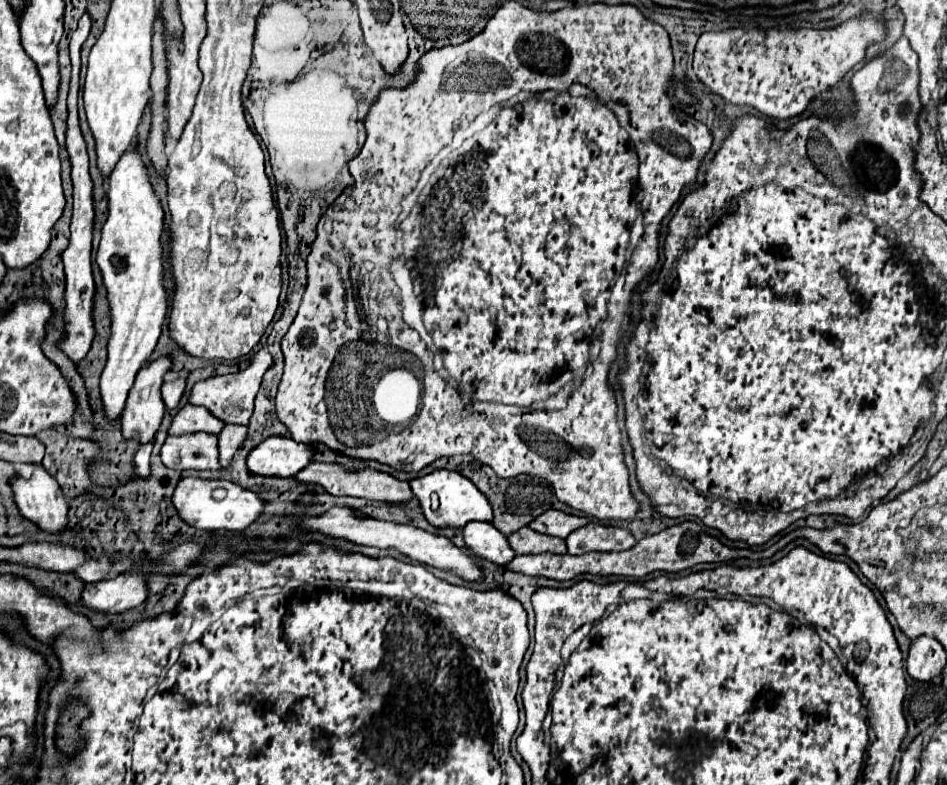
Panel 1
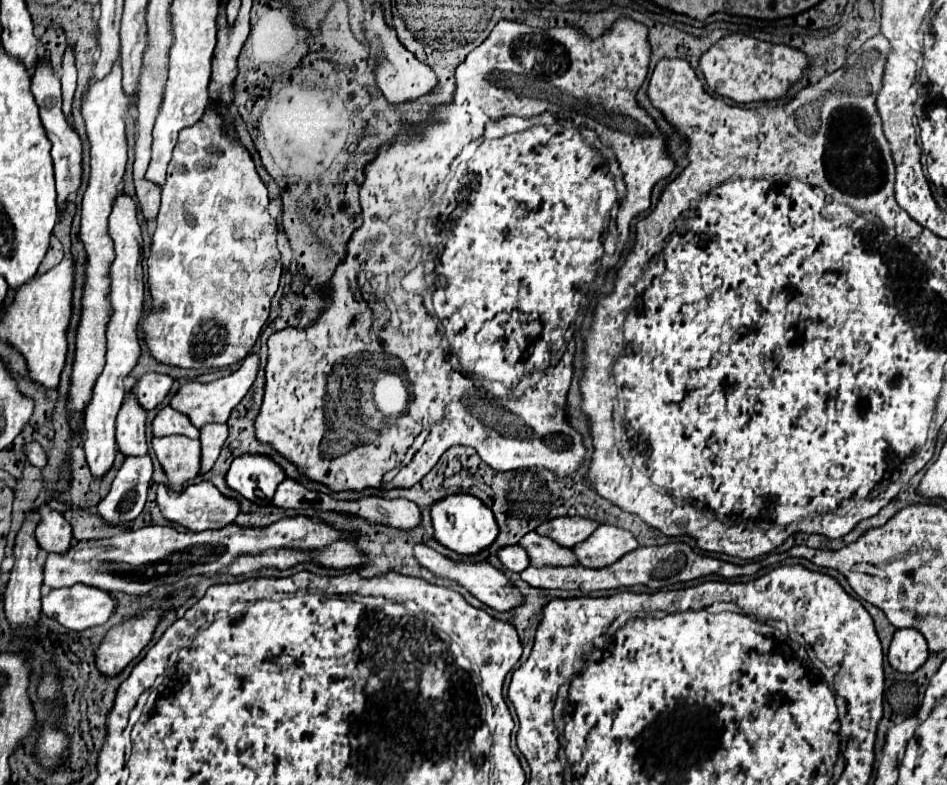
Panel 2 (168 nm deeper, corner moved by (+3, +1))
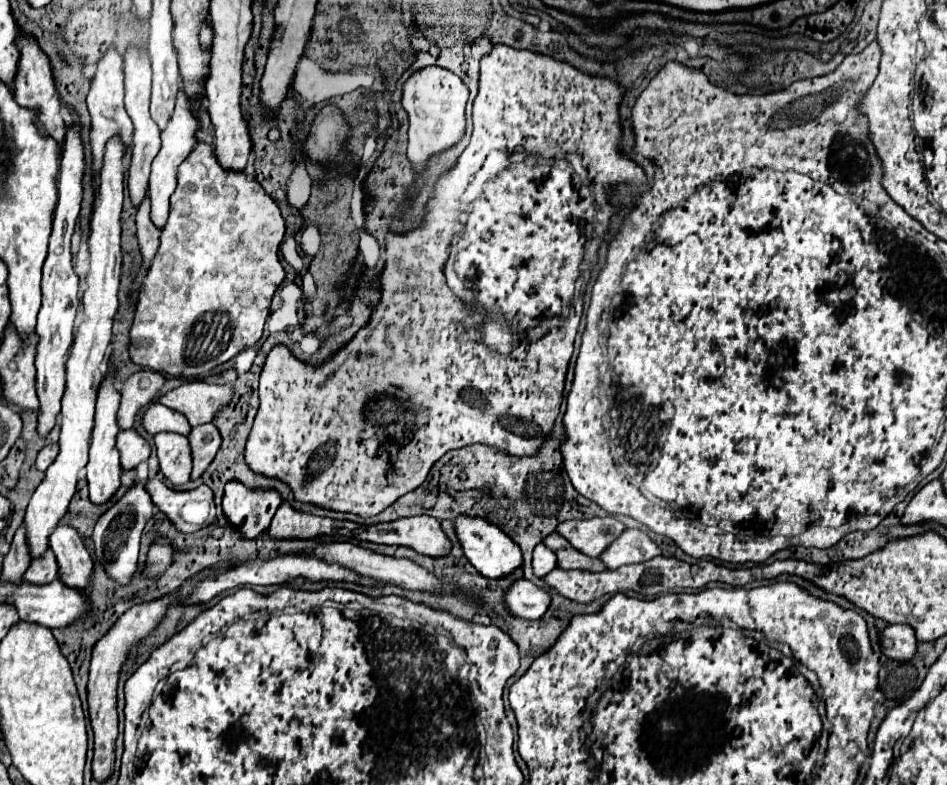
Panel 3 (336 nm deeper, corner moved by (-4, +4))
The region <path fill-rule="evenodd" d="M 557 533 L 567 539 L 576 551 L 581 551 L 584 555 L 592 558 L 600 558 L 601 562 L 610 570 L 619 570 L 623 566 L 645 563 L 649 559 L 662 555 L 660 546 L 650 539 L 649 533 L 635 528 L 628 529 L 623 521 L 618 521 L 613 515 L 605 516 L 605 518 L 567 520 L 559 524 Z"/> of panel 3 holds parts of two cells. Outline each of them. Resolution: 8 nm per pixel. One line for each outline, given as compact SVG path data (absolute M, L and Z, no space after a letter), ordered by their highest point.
M611 515L605 518L567 520L559 524L557 533L567 539L576 551L592 558L600 558L624 531L624 522Z
M626 528L626 531L611 543L610 548L600 555L600 559L610 570L619 570L623 566L645 563L659 555L662 555L661 548L650 539L649 533Z

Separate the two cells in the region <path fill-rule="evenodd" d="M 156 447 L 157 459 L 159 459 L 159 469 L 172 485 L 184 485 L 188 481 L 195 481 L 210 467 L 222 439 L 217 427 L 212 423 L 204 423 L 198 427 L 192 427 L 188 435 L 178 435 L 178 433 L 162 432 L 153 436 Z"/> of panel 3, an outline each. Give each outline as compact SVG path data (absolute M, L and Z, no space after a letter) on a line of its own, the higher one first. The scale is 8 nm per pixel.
M213 422L192 427L186 437L192 457L190 480L195 481L207 467L210 467L210 463L220 450L222 439Z
M162 432L153 436L159 469L172 485L184 485L190 481L192 470L191 449L185 435Z

